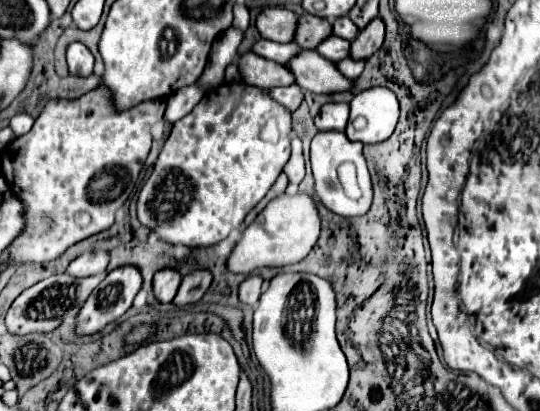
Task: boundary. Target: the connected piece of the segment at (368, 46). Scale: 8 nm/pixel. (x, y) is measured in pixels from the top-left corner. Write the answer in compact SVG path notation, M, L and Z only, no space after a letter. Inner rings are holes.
M378 16L374 18L364 30L360 30L360 34L352 40L352 48L350 48L350 56L354 60L358 58L370 58L384 42L384 20Z

